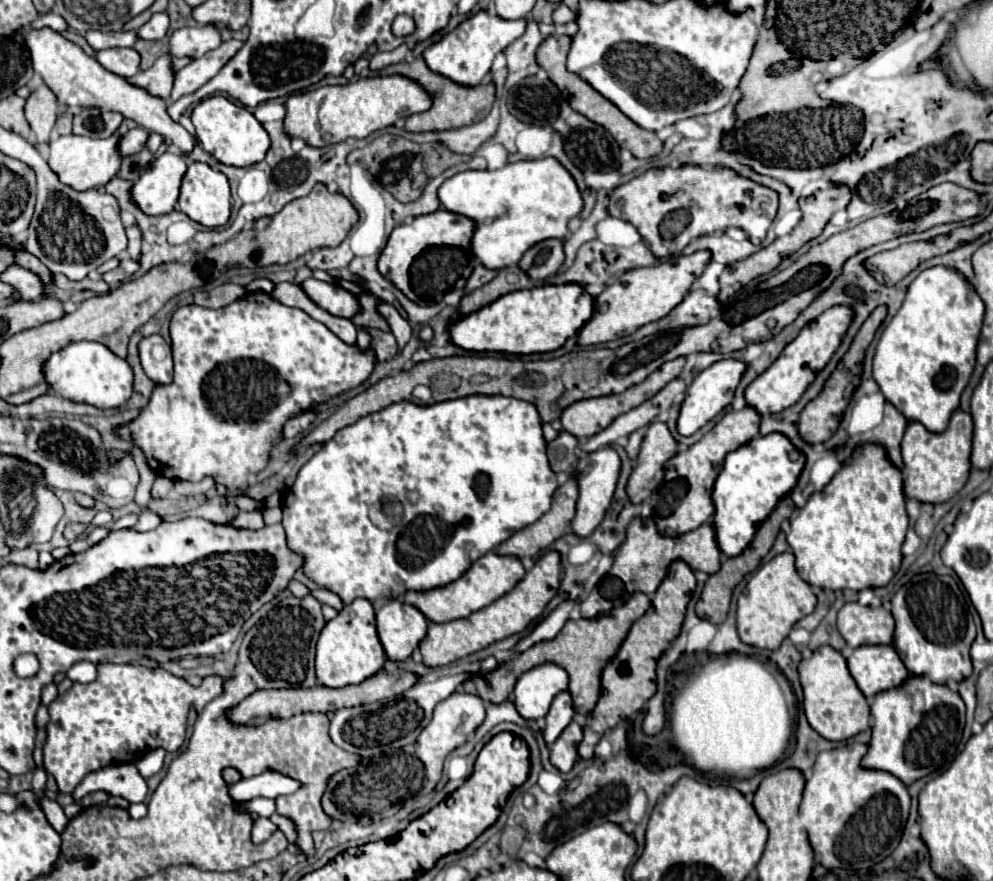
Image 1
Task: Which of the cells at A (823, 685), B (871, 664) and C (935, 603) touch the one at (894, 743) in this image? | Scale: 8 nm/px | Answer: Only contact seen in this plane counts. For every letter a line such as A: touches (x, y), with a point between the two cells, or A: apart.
A: touches (870, 714)
B: touches (890, 688)
C: touches (929, 679)

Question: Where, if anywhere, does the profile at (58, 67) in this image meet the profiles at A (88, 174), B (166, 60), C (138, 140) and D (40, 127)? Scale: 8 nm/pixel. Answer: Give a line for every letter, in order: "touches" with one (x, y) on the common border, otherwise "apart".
A: touches (132, 119)
B: touches (147, 90)
C: touches (144, 127)
D: touches (52, 92)

